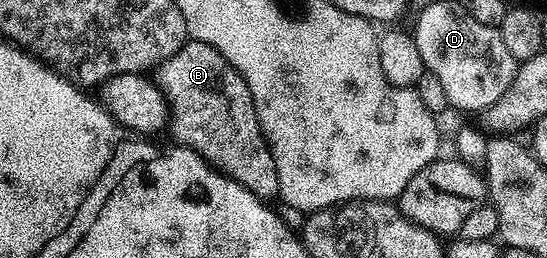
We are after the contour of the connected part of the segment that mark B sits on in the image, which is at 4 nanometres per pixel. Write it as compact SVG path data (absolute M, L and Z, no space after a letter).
M188 40L180 48L180 52L176 52L176 56L172 56L158 67L156 81L170 106L168 130L169 133L174 133L173 141L177 145L187 146L203 162L213 166L224 176L236 180L236 184L248 188L258 198L278 198L276 160L272 160L270 146L262 135L260 120L256 116L256 104L252 104L252 92L248 92L244 76L240 76L240 72L236 72L236 68L232 68L232 64L228 64L224 56L216 52L216 48L203 42Z

